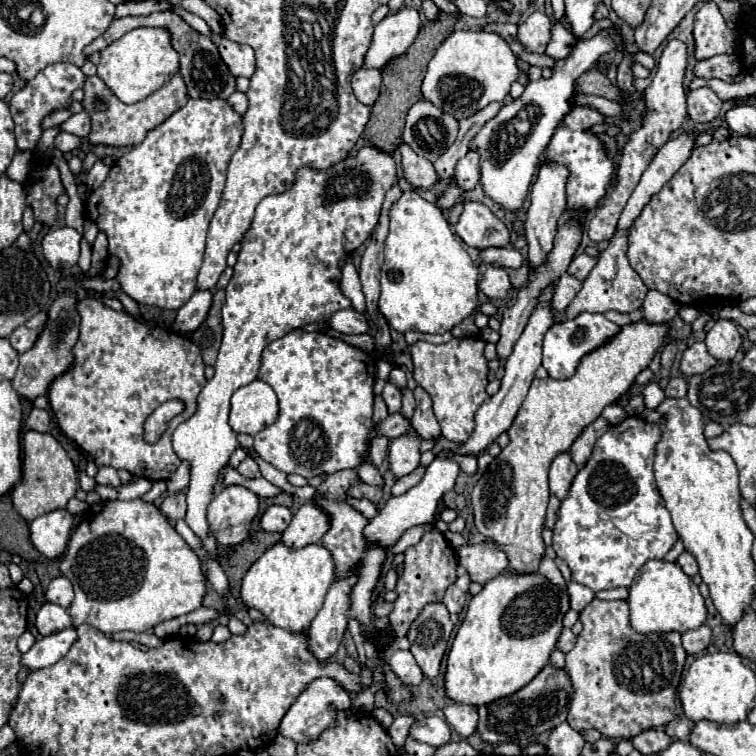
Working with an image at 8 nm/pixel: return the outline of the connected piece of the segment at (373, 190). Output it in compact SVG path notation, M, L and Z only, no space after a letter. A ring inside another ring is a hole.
M360 149L356 157L346 157L344 161L336 163L332 169L326 171L314 171L310 167L302 167L298 171L294 185L288 191L280 195L270 195L262 199L260 205L256 207L254 221L242 237L242 249L234 265L234 275L226 287L226 301L222 305L224 335L214 365L214 377L200 391L196 401L196 413L184 423L180 423L172 435L174 453L180 457L180 461L188 461L190 465L190 483L186 491L188 509L184 521L202 541L202 549L212 559L218 559L216 553L218 543L206 519L206 509L212 501L214 485L222 477L222 471L228 465L232 451L240 445L236 439L236 431L228 425L230 397L236 389L252 383L258 377L262 351L272 341L308 323L324 321L332 317L332 313L336 313L338 309L352 309L350 301L340 293L340 285L338 285L344 267L344 257L348 251L354 251L372 235L380 217L384 195L394 183L396 183L396 163L392 155L376 153L376 149Z

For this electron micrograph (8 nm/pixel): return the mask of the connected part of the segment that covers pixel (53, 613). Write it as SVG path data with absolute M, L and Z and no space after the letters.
M44 603L36 615L36 627L40 635L52 635L52 633L72 627L72 621L64 607L54 605L54 603Z

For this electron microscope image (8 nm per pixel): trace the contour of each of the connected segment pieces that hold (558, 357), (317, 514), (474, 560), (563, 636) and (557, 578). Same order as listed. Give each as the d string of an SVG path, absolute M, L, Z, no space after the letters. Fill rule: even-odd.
M584 311L584 313L576 315L574 319L564 319L556 327L552 327L554 337L544 337L542 365L546 367L546 371L552 379L568 379L576 373L576 367L584 355L606 345L618 331L620 331L620 327L616 323L608 321L602 313L586 313Z
M304 503L292 517L280 541L290 549L302 549L310 543L318 543L326 531L328 531L328 515L320 507Z
M488 543L458 547L456 559L466 567L470 579L480 585L508 571L508 557L504 557L504 551Z
M564 627L560 633L560 639L558 639L558 649L568 653L574 647L574 643L576 643L576 635L568 627Z
M542 557L542 563L540 563L540 573L552 583L552 585L556 585L556 587L560 587L560 589L564 589L564 577L562 577L562 573L558 571L558 567L556 567L556 563L552 561L552 559L548 559L548 557Z

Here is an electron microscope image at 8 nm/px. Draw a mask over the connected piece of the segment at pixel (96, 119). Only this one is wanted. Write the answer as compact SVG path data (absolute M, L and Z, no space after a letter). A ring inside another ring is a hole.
M94 75L94 77L88 77L84 81L84 99L82 99L82 107L84 111L90 115L92 119L92 131L88 135L88 141L92 145L112 145L112 147L128 147L128 145L140 145L146 137L148 131L152 131L154 127L158 127L160 123L164 123L174 111L178 111L182 105L186 105L188 101L188 93L186 93L186 85L182 81L180 75L172 77L172 81L168 81L168 85L164 85L162 89L158 89L156 93L152 93L150 97L146 97L144 101L138 101L138 103L132 103L132 105L126 105L122 103L108 87L106 83ZM94 97L102 97L106 99L108 103L108 109L98 113L94 111Z

